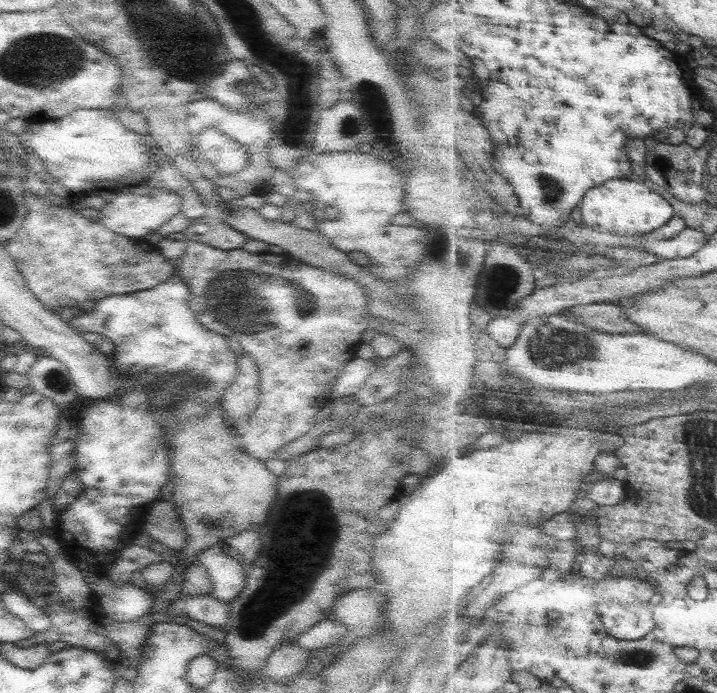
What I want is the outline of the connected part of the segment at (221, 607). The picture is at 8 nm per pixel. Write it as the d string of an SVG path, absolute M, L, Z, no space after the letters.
M213 594L182 596L185 615L208 626L225 628L229 619L230 602L220 602Z

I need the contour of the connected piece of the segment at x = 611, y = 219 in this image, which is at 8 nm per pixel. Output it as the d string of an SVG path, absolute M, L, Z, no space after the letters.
M640 178L616 179L590 189L579 206L588 228L618 236L644 236L660 230L677 215L670 199Z

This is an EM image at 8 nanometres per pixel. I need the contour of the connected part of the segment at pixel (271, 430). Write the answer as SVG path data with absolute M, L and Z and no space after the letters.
M188 241L182 264L177 269L177 273L185 278L186 284L192 289L190 298L190 309L196 313L196 319L206 328L214 333L222 334L228 340L238 340L236 346L242 346L247 354L257 363L261 377L261 395L258 406L251 416L247 432L242 436L243 450L260 460L276 458L276 452L284 448L290 442L302 437L314 428L317 423L317 416L325 402L330 398L332 387L342 370L357 356L357 350L362 343L362 335L369 328L372 318L370 317L370 298L366 295L366 289L352 278L346 278L339 274L334 274L330 270L324 270L301 261L288 252L275 254L270 251L252 254L244 247L234 250L222 250L216 246L210 246L204 242Z

